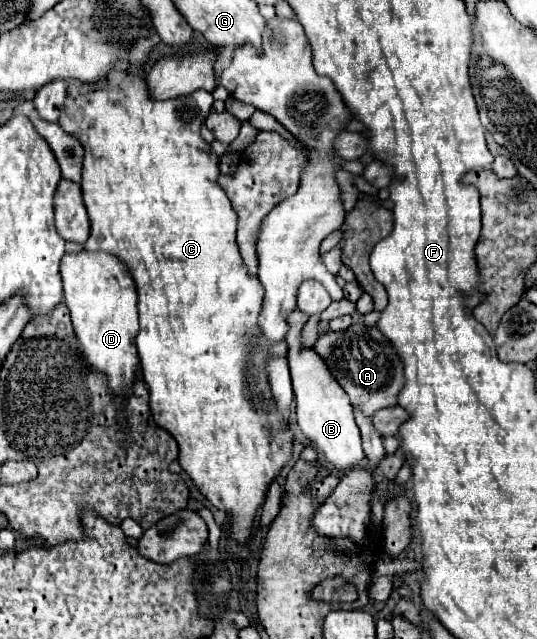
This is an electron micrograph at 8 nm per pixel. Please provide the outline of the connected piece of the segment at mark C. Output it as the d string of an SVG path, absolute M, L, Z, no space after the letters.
M114 73L110 81L100 81L98 85L78 85L78 81L72 81L68 85L68 97L66 97L66 109L62 115L62 129L66 133L78 133L82 137L82 145L86 145L86 165L82 173L82 193L84 193L84 205L88 209L90 217L90 239L86 241L86 251L104 251L108 255L118 257L126 267L130 277L136 283L138 289L138 311L140 311L140 333L136 337L138 357L142 365L142 377L150 391L150 411L154 421L170 431L170 435L178 441L180 447L180 465L190 475L190 479L198 485L198 489L210 499L212 505L232 515L232 533L234 539L244 543L248 539L252 519L256 515L258 505L264 501L268 485L278 477L280 469L288 463L292 453L292 443L282 447L282 441L270 433L270 417L274 417L274 403L270 401L270 387L266 385L266 373L264 373L264 361L262 357L262 341L258 341L258 309L262 307L262 285L258 277L250 277L246 273L246 267L240 259L238 247L236 247L236 219L230 199L216 183L216 177L220 173L218 169L218 155L208 147L208 143L200 137L200 123L206 119L206 115L212 109L212 95L206 91L198 91L192 95L186 95L182 99L168 99L168 101L154 101L146 93L146 81L140 77L130 77L124 73Z

